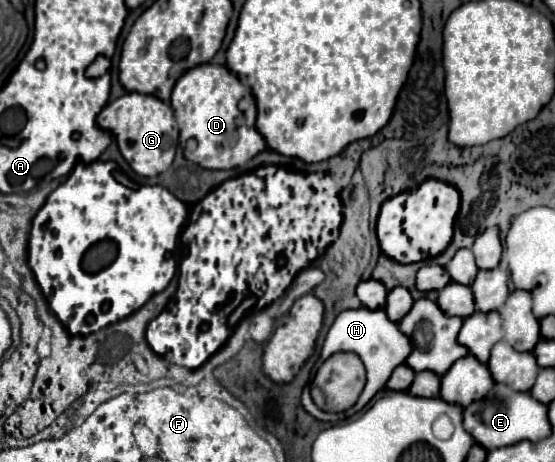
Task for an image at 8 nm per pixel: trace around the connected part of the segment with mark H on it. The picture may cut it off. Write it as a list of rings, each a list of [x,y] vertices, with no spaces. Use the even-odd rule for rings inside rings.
[[[362,306],[358,310],[344,310],[344,312],[338,314],[338,318],[334,320],[334,324],[330,326],[330,330],[326,334],[318,363],[323,364],[328,356],[332,356],[332,352],[356,352],[360,356],[360,360],[364,360],[364,366],[368,368],[368,384],[364,386],[364,392],[360,396],[358,404],[352,406],[348,412],[330,414],[330,412],[324,412],[320,408],[316,408],[316,404],[312,404],[312,398],[308,396],[308,390],[304,390],[302,392],[302,406],[306,408],[306,412],[310,412],[314,418],[318,418],[322,422],[344,422],[352,414],[360,412],[372,400],[372,396],[380,388],[384,388],[392,370],[396,366],[400,366],[410,356],[412,342],[408,340],[408,336],[404,336],[404,332],[400,332],[396,322],[388,320],[388,316],[382,308],[370,310],[370,308]]]

